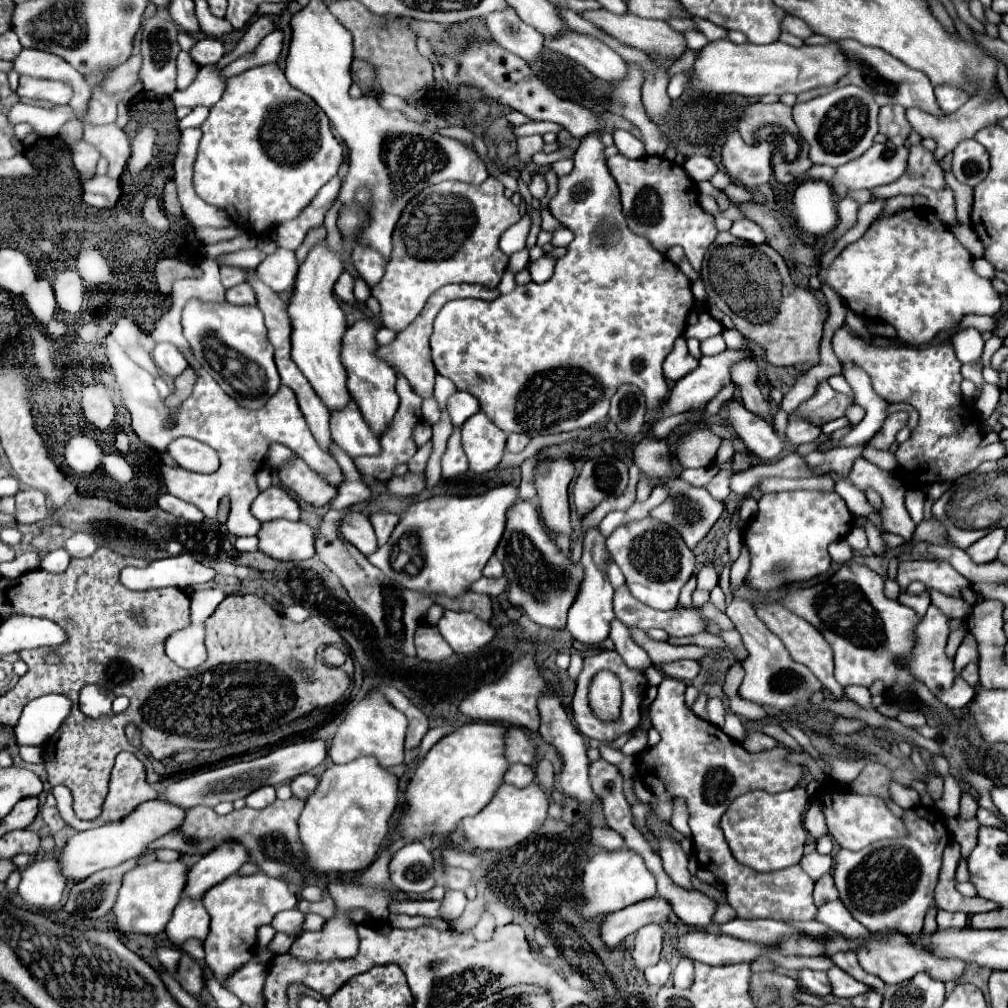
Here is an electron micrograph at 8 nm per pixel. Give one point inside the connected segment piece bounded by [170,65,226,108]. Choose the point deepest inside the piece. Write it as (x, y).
(207, 88)

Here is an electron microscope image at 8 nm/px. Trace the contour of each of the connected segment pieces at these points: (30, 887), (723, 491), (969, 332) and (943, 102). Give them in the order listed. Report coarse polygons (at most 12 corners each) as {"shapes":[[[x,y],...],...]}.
{"shapes":[[[56,861],[22,871],[20,897],[32,909],[54,907],[66,889]],[[720,471],[704,485],[714,499],[724,501],[730,493],[730,471]],[[964,329],[950,339],[962,363],[974,363],[985,341],[978,329]],[[940,85],[934,91],[944,113],[970,99],[962,87]]]}

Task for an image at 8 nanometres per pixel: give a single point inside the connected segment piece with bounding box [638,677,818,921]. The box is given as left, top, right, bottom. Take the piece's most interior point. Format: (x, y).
(706, 768)

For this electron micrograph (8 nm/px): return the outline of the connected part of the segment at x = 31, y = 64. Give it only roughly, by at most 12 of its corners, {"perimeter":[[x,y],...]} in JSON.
{"perimeter":[[22,49],[14,59],[20,75],[58,79],[88,99],[82,75],[58,55]]}

